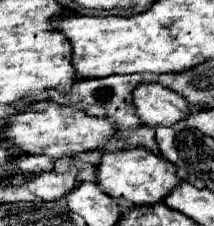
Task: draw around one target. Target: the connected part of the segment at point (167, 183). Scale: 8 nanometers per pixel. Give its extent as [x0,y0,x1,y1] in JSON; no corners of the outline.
[95,148,181,206]

